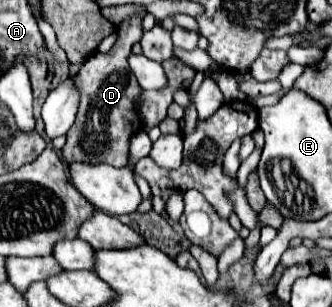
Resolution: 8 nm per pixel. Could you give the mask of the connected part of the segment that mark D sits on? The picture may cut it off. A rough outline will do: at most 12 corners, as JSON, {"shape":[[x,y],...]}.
{"shape":[[125,18],[111,52],[75,76],[65,162],[127,166],[141,88],[127,64],[143,36]]}

